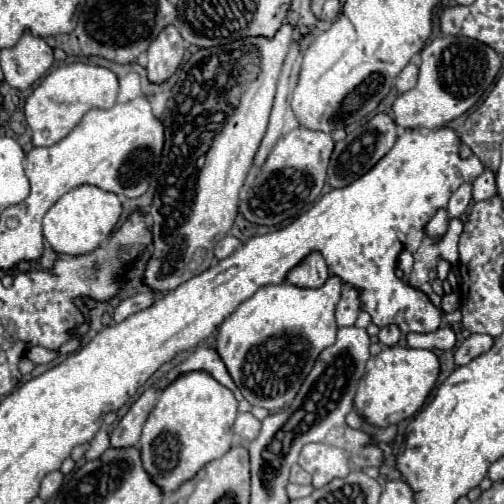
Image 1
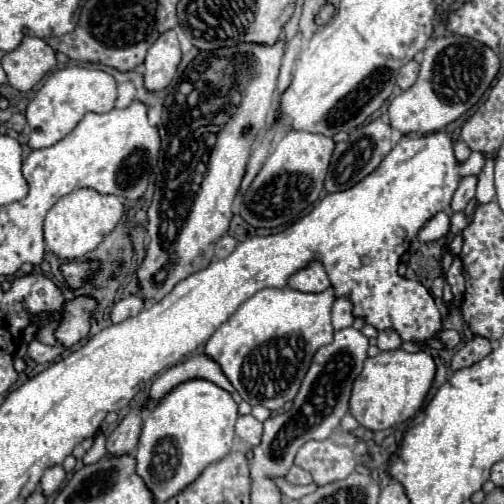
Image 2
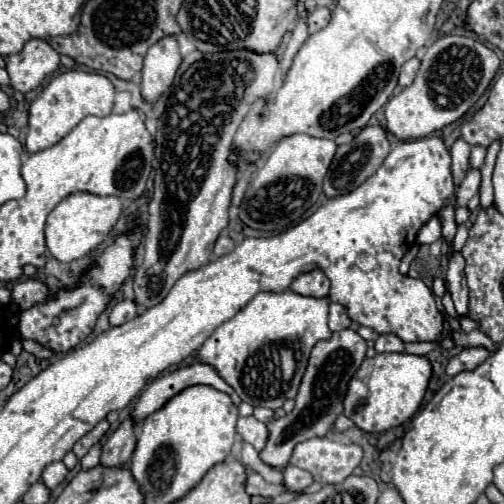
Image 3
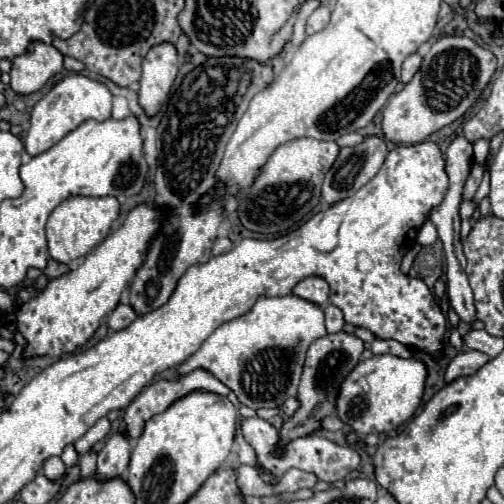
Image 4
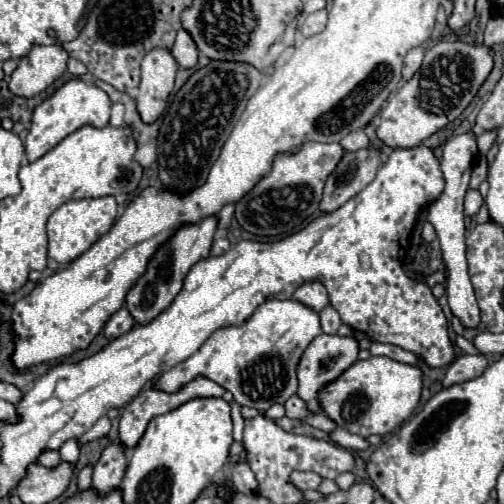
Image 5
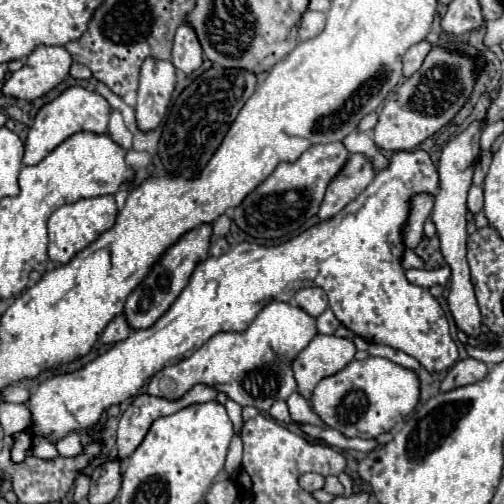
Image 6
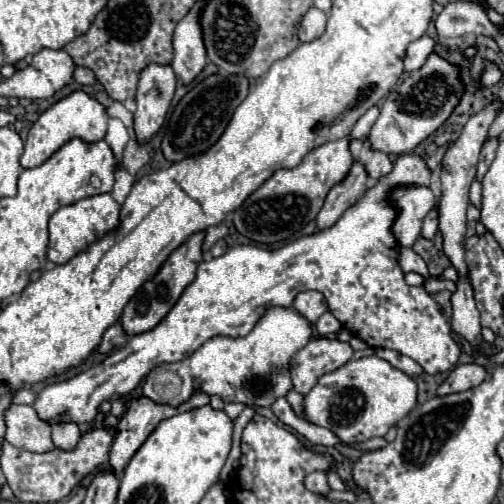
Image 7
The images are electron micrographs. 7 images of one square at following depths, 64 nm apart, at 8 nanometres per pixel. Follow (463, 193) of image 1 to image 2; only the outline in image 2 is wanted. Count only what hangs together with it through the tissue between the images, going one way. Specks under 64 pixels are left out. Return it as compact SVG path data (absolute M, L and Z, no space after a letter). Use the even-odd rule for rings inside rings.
M466 176L460 182L458 190L454 192L454 198L450 204L452 212L462 212L468 206L468 202L474 198L474 194L476 194L476 176Z

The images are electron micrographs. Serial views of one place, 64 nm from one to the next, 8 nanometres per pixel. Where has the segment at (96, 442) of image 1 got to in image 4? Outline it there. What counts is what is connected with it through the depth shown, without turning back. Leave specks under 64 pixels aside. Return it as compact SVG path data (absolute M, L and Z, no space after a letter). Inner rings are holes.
M88 452L88 454L84 454L82 458L80 458L80 470L82 470L82 478L84 476L90 476L90 474L94 474L96 472L96 452Z

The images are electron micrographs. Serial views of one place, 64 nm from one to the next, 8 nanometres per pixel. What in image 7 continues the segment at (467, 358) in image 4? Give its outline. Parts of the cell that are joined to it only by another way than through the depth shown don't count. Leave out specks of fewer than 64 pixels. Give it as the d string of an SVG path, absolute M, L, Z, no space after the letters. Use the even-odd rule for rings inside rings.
M458 364L448 378L440 384L438 396L452 394L452 392L464 392L468 388L474 388L476 384L486 380L486 368L480 364Z

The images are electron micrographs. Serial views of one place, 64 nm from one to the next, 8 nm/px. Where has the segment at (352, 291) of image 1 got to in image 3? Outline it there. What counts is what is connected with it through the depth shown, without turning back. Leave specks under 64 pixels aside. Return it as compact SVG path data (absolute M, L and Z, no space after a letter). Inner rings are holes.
M330 304L330 316L328 316L328 326L332 332L338 332L338 330L344 330L352 324L352 320L348 318L348 312L342 304Z

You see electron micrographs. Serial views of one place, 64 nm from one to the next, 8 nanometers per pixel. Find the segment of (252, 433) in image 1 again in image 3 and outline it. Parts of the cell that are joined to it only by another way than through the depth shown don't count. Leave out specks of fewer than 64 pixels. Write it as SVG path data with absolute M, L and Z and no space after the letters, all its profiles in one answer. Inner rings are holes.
M254 416L248 418L238 418L236 424L236 432L240 434L240 438L248 444L252 444L256 450L264 448L264 440L268 438L268 430L264 422L258 422Z

